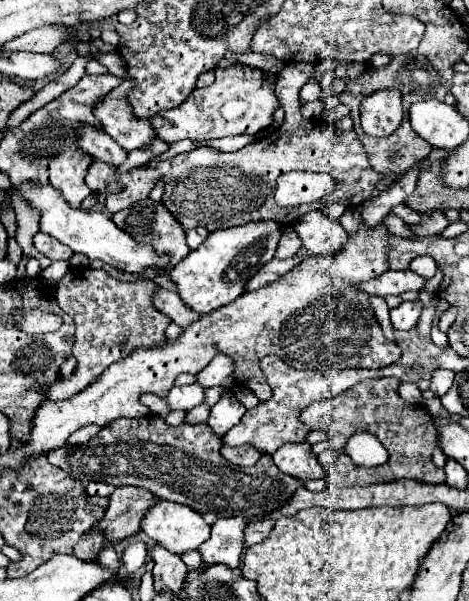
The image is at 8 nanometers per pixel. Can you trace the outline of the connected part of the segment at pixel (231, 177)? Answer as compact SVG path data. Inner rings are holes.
M294 62L286 64L278 73L276 97L286 111L284 125L272 131L270 135L246 145L240 151L224 153L212 147L198 147L188 153L180 153L172 159L150 159L148 167L136 167L128 173L118 173L118 167L102 163L94 159L88 167L86 185L98 193L106 195L106 209L116 213L120 209L130 207L132 203L146 199L154 187L158 177L166 179L166 193L162 197L168 211L188 229L196 225L204 225L208 231L224 229L232 225L242 225L252 219L276 219L282 227L292 225L302 213L310 209L320 209L328 203L342 203L346 207L360 205L366 199L376 197L388 185L392 185L400 175L380 175L368 165L368 157L364 153L362 143L356 133L344 133L334 125L324 125L324 121L308 121L300 115L298 91L312 77L314 65L311 63ZM324 133L326 133L326 149L324 149ZM294 169L304 171L322 171L332 175L336 187L332 195L318 201L316 205L302 207L280 207L274 201L274 189L278 175ZM116 181L122 185L120 193L108 193L108 185Z

